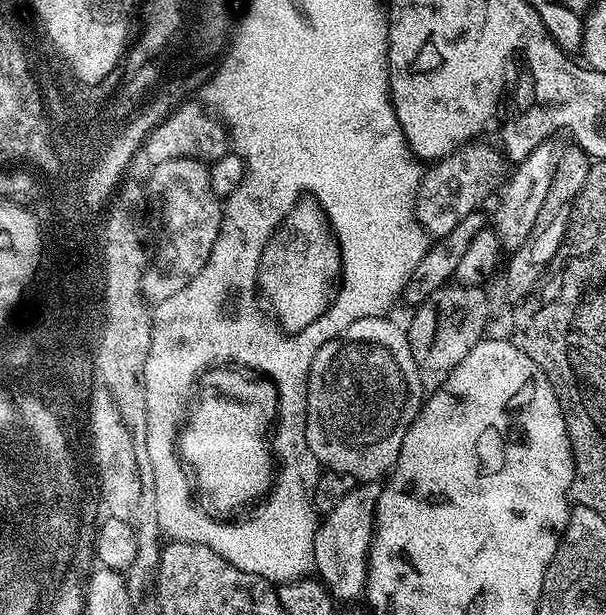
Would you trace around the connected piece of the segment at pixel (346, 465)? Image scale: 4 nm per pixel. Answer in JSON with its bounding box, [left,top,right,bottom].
[307,317,423,484]

